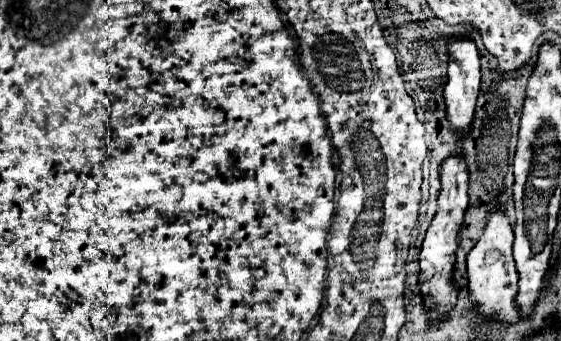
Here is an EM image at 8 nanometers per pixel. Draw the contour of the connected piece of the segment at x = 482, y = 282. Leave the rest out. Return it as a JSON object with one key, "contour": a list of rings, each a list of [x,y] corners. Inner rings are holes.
{"contour":[[[495,205],[489,209],[485,217],[485,229],[475,243],[475,247],[467,255],[467,269],[469,269],[469,291],[473,305],[479,307],[483,315],[497,315],[499,319],[505,319],[507,323],[515,323],[519,319],[519,309],[515,305],[517,295],[517,281],[519,273],[511,255],[513,249],[513,227],[509,223],[509,217],[505,211]]]}

